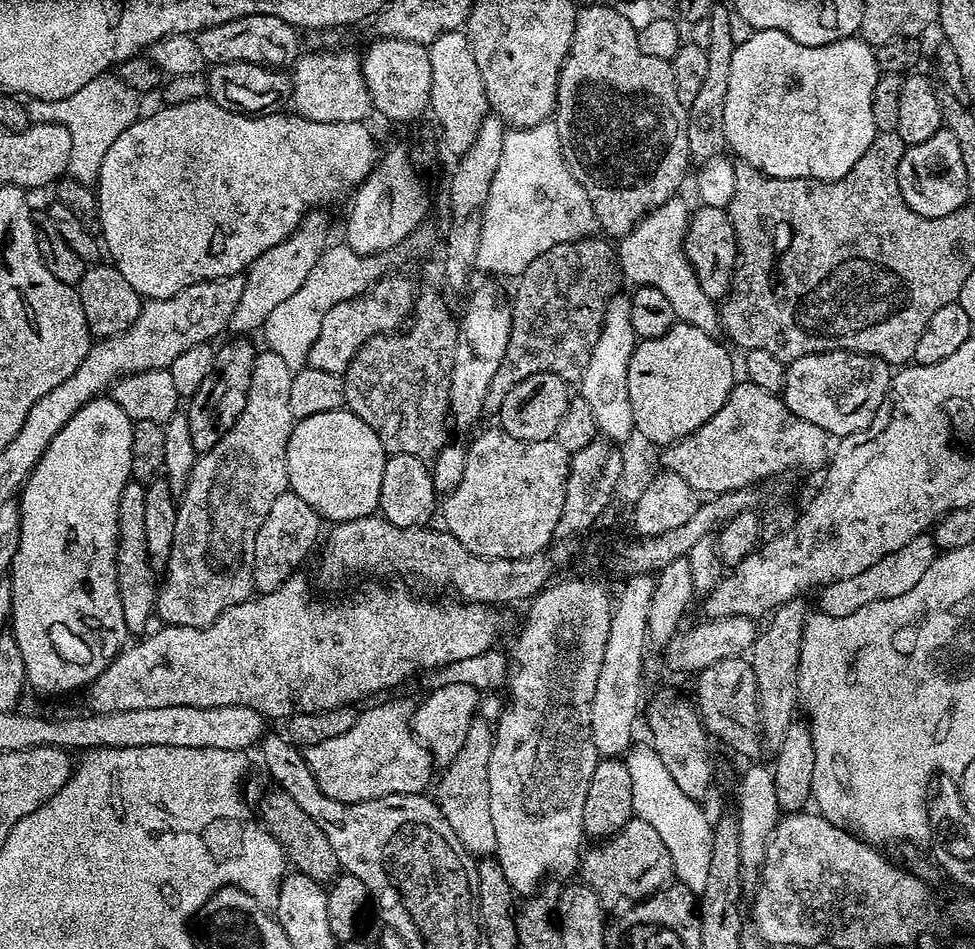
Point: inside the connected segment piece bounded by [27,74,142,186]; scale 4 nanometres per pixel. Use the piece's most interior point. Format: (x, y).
(96, 114)

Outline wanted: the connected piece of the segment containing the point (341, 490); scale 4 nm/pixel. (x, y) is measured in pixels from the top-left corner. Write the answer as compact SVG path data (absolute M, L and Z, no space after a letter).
M337 410L326 414L314 414L305 420L296 420L292 425L290 442L286 446L286 470L288 487L306 506L310 506L325 521L357 520L371 516L380 507L382 470L386 453L378 434L362 422L353 412Z

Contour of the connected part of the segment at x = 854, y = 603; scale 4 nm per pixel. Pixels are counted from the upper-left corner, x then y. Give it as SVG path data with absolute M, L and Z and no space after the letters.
M925 534L917 540L911 540L906 546L902 546L902 550L894 550L886 554L886 558L874 562L874 566L862 570L862 574L854 574L854 578L842 578L842 582L824 585L818 592L819 611L825 616L845 616L854 614L854 610L862 606L870 606L870 602L898 598L898 594L906 594L906 590L914 590L914 586L918 586L918 578L926 574L937 555L938 549L931 535Z

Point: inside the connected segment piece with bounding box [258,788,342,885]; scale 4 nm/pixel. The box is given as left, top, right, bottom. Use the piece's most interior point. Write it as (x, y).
(306, 846)

